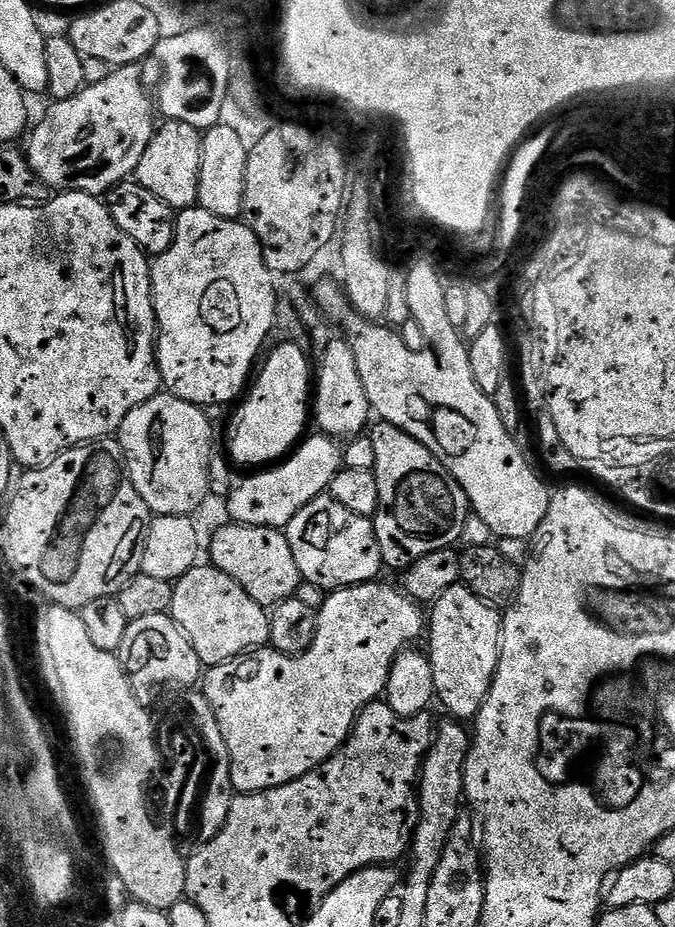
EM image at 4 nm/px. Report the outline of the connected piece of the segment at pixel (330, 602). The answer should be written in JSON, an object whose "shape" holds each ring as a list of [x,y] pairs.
{"shape":[[[373,582],[371,584],[356,584],[352,588],[338,588],[324,600],[324,605],[319,605],[316,614],[316,633],[314,642],[301,656],[287,656],[276,651],[271,646],[257,648],[244,653],[243,656],[235,656],[232,660],[227,660],[221,664],[213,664],[203,673],[202,691],[210,706],[214,710],[215,717],[218,718],[218,727],[222,730],[222,738],[226,740],[226,750],[230,750],[230,778],[232,787],[237,793],[247,794],[250,792],[265,792],[278,786],[286,786],[306,774],[310,774],[322,762],[326,762],[335,754],[352,732],[352,727],[356,725],[356,719],[364,707],[373,702],[379,701],[385,695],[390,678],[390,670],[396,661],[396,655],[403,652],[405,648],[415,645],[416,639],[423,637],[426,632],[426,612],[417,601],[413,600],[407,592],[399,587],[391,588],[388,584]]]}

